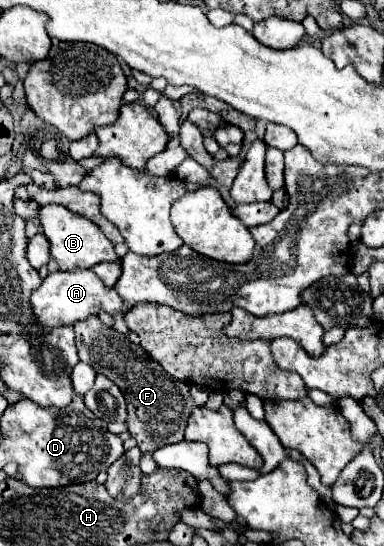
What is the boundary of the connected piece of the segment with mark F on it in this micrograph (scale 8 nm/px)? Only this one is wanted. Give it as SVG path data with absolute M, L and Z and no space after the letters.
M89 317L73 325L77 335L77 351L83 363L89 363L97 373L109 377L125 395L127 401L127 425L131 437L143 453L151 453L163 445L179 443L191 411L197 407L185 381L173 379L141 345L131 343L123 333L107 327L99 317Z

